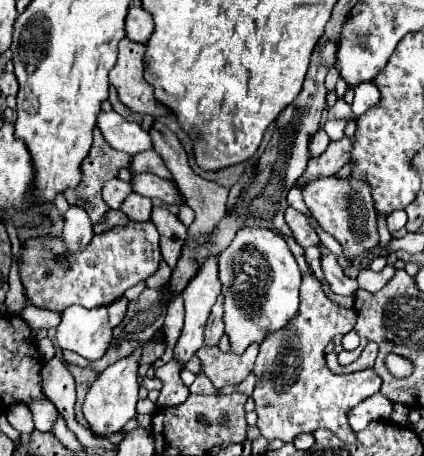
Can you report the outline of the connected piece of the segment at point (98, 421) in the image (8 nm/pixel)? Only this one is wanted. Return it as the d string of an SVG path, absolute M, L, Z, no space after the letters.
M135 350L133 356L121 358L115 364L111 364L109 368L105 368L99 374L99 378L93 382L93 386L89 388L89 392L85 396L85 402L83 402L83 416L89 424L89 430L97 438L107 438L111 434L121 432L123 426L127 424L127 420L131 416L135 416L137 390L139 390L137 368L139 368L139 350Z

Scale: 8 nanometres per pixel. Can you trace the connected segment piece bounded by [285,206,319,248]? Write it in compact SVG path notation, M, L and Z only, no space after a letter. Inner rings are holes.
M289 206L287 212L285 212L285 222L287 222L287 226L291 228L293 238L295 238L295 242L297 242L299 246L303 246L303 248L317 246L319 236L317 236L317 232L313 232L313 228L309 226L309 222L305 220L305 216L303 216L301 212L297 212L295 208Z

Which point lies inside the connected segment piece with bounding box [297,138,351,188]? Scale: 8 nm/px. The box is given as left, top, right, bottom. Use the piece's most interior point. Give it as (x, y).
(338, 154)

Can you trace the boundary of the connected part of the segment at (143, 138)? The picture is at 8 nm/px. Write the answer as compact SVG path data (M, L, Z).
M99 112L97 114L97 128L101 130L107 144L111 144L115 150L127 152L129 156L135 156L143 150L151 148L151 136L135 122L127 122L117 112Z

